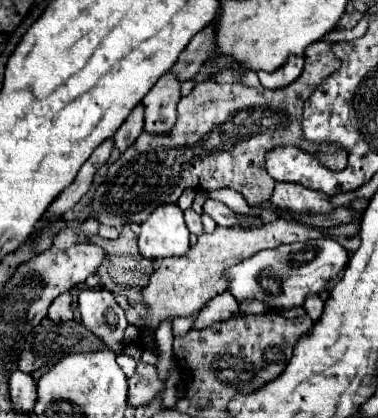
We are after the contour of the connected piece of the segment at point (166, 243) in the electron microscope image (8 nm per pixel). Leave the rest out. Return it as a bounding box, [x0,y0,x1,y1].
[138,204,190,260]

